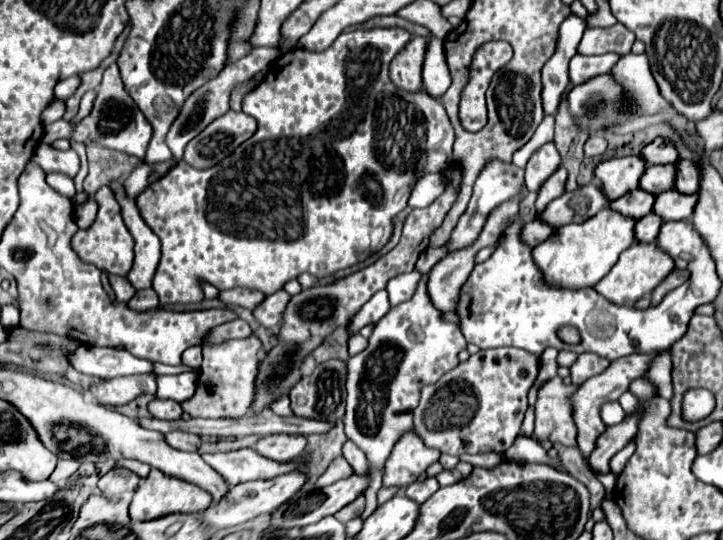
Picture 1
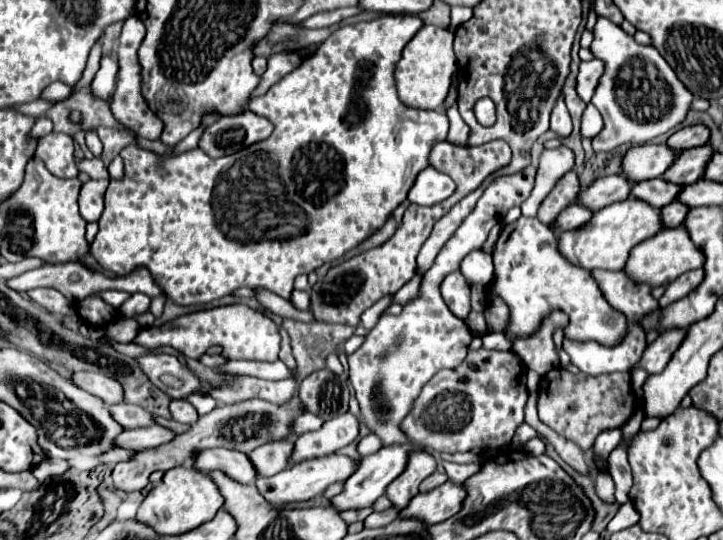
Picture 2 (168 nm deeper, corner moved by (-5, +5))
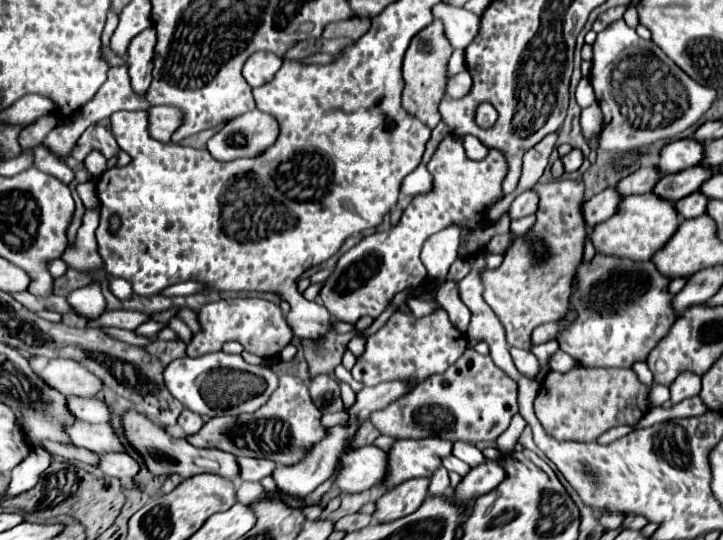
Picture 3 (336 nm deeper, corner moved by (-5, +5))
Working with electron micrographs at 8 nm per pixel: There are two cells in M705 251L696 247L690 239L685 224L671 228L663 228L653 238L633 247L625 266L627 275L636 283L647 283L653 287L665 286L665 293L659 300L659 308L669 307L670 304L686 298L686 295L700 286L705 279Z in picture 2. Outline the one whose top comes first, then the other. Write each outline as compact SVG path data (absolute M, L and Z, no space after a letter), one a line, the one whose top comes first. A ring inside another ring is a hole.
M685 224L663 228L653 238L633 247L625 266L627 275L636 283L647 283L653 287L666 286L678 279L680 275L695 269L703 268L706 262L705 251L696 247L690 239Z
M703 268L687 271L672 283L665 286L665 293L659 300L659 308L669 307L670 304L686 298L686 295L697 289L705 279Z

